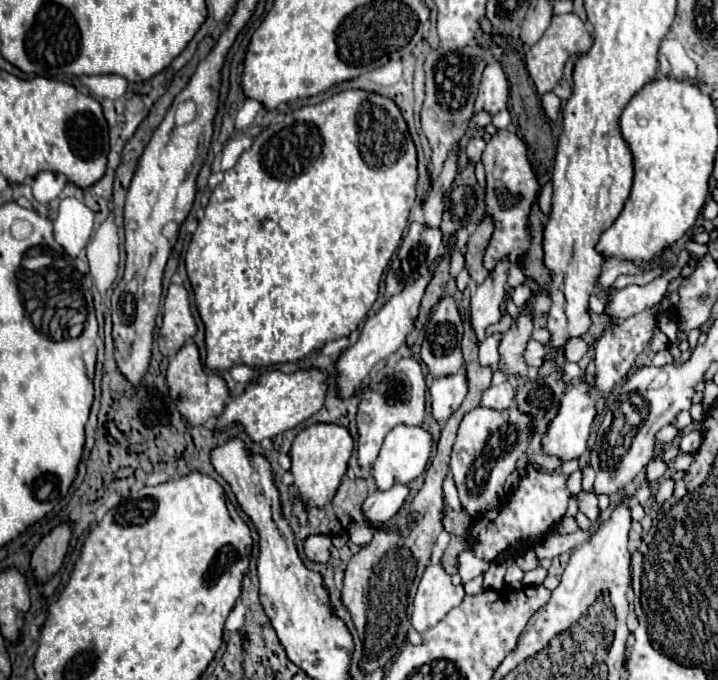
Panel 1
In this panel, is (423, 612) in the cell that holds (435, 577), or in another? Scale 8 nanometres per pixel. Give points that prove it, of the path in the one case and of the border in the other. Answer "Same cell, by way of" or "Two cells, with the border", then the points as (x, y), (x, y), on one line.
Same cell, by way of (421, 610)

